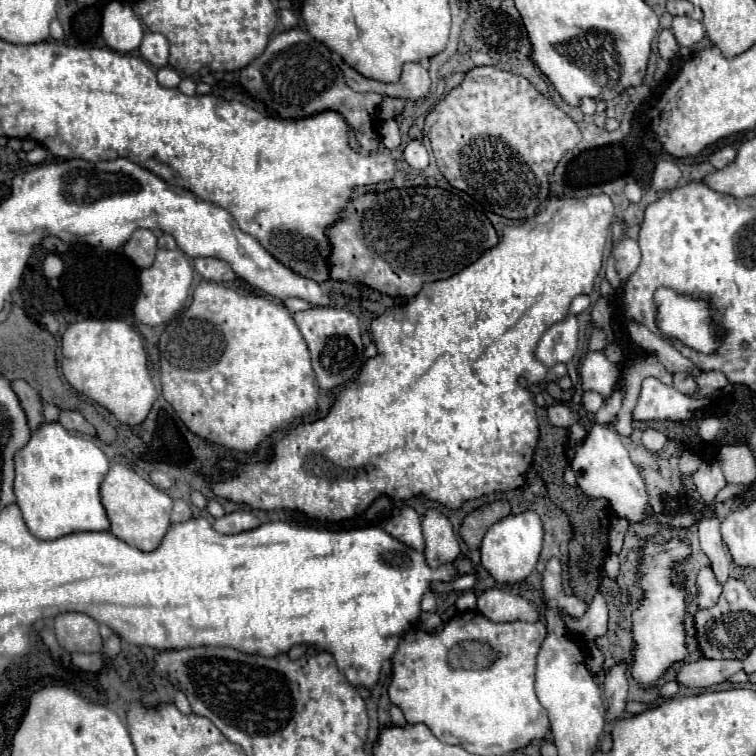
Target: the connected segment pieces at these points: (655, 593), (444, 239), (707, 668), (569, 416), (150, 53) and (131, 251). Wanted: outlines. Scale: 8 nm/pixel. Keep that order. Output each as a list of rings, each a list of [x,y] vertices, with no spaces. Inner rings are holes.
[[[673,536],[665,542],[647,542],[639,558],[639,586],[643,598],[639,608],[633,612],[633,666],[631,676],[645,688],[653,688],[657,680],[675,664],[681,662],[689,652],[685,646],[685,614],[689,594],[681,586],[681,574],[677,564],[685,562],[691,554],[691,544],[685,538]]]
[[[435,186],[391,188],[387,192],[367,192],[355,196],[343,208],[343,216],[327,228],[331,242],[329,272],[335,280],[361,282],[389,296],[415,296],[421,284],[455,276],[465,266],[473,264],[483,252],[497,244],[497,234],[487,216],[479,210],[469,210],[469,204],[455,192]]]
[[[699,660],[683,664],[677,672],[677,682],[689,688],[709,688],[719,682],[725,682],[729,676],[743,668],[741,660]]]
[[[553,404],[551,408],[547,408],[549,412],[549,422],[553,426],[563,426],[563,428],[569,428],[571,424],[577,422],[577,412],[573,412],[569,406],[565,404]]]
[[[147,32],[143,36],[139,52],[149,64],[155,64],[157,68],[163,68],[167,64],[167,58],[169,58],[169,42],[161,34]]]
[[[135,230],[123,250],[139,268],[149,268],[155,260],[157,238],[151,230]]]

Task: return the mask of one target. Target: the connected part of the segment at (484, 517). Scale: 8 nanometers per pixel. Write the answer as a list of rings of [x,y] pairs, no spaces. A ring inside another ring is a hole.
[[[501,500],[501,502],[493,502],[489,506],[481,506],[475,512],[471,512],[469,516],[465,516],[463,524],[461,524],[461,538],[463,542],[469,546],[469,550],[477,550],[485,532],[501,518],[511,514],[511,506],[509,502]]]

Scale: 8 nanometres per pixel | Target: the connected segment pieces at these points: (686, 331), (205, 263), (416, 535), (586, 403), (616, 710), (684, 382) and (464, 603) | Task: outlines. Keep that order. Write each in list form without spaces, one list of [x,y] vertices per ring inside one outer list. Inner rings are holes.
[[[661,288],[661,292],[657,292],[657,304],[659,304],[657,322],[659,322],[659,328],[667,336],[677,338],[683,344],[687,344],[693,350],[703,352],[703,354],[709,354],[717,348],[717,344],[719,344],[719,338],[715,334],[717,328],[711,322],[711,308],[709,308],[707,300],[693,300],[691,296],[681,296],[669,288]]]
[[[195,258],[193,260],[195,270],[205,278],[205,280],[213,280],[213,282],[229,282],[235,280],[235,272],[229,268],[227,262],[217,260],[217,258]]]
[[[409,506],[403,508],[399,516],[387,519],[383,527],[387,534],[391,534],[393,538],[397,538],[399,542],[403,542],[413,550],[421,552],[425,548],[423,534],[421,534],[421,518],[413,508]]]
[[[585,392],[583,398],[581,398],[581,408],[587,412],[587,414],[595,414],[603,404],[603,396],[599,396],[597,392]]]
[[[615,664],[607,676],[605,676],[605,688],[603,694],[607,698],[607,712],[605,712],[605,722],[613,722],[621,718],[625,712],[625,700],[627,700],[627,666],[625,664]]]
[[[673,374],[673,386],[679,392],[683,392],[683,394],[695,394],[695,392],[699,392],[697,382],[691,376],[687,376],[687,374]]]
[[[467,590],[467,592],[463,592],[463,594],[455,600],[455,606],[457,606],[461,612],[465,612],[465,610],[475,610],[475,602],[477,602],[477,596],[475,596],[471,590]]]

